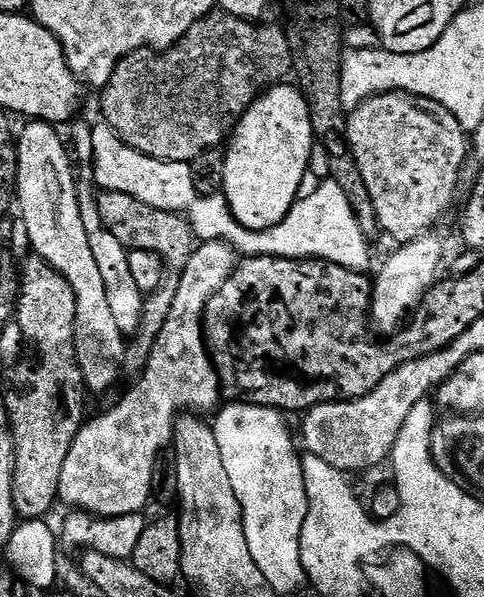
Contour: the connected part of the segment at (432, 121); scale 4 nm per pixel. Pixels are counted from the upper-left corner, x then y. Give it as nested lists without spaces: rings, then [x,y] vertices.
[[[403,91],[374,95],[349,112],[348,116],[347,140],[371,194],[381,230],[386,235],[390,234],[395,244],[405,245],[437,228],[434,226],[449,213],[458,195],[458,182],[462,179],[466,155],[468,159],[468,133],[460,121],[456,121],[456,117],[452,117],[444,105]]]

